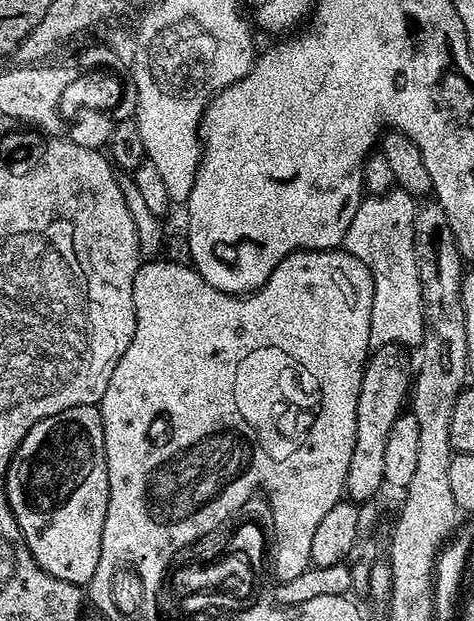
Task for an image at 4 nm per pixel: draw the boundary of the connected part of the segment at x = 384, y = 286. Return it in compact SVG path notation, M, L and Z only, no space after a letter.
M399 187L380 197L365 196L360 203L360 212L354 215L350 231L344 237L343 248L350 255L362 259L374 279L374 307L370 311L370 343L373 347L399 345L418 347L424 342L424 312L422 311L422 287L416 274L414 255L414 221L418 206L417 198L411 197Z

